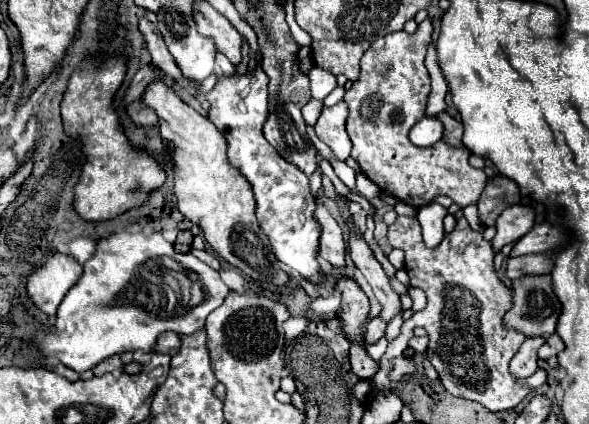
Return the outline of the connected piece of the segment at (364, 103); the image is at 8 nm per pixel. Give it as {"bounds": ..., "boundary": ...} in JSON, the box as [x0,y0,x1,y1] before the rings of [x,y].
{"bounds":[344,18,488,208],"boundary":[[[426,18],[420,22],[418,30],[414,34],[406,32],[392,32],[382,38],[378,38],[362,58],[360,64],[360,78],[352,84],[352,88],[344,94],[344,102],[348,104],[348,120],[346,120],[346,132],[354,144],[352,158],[360,164],[362,172],[382,188],[382,192],[390,192],[392,196],[398,196],[402,202],[422,208],[434,200],[434,196],[448,196],[462,208],[468,204],[478,202],[478,196],[482,194],[488,176],[484,170],[476,170],[468,164],[470,152],[466,148],[452,148],[444,142],[438,142],[432,148],[414,148],[408,140],[410,128],[424,118],[426,110],[426,98],[430,92],[430,76],[424,66],[426,48],[432,40],[432,24]]]}

